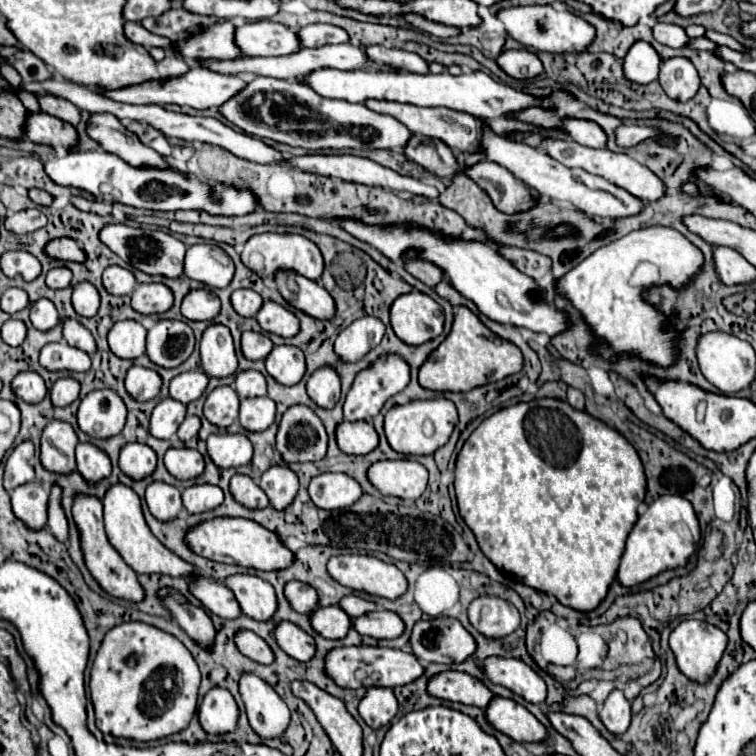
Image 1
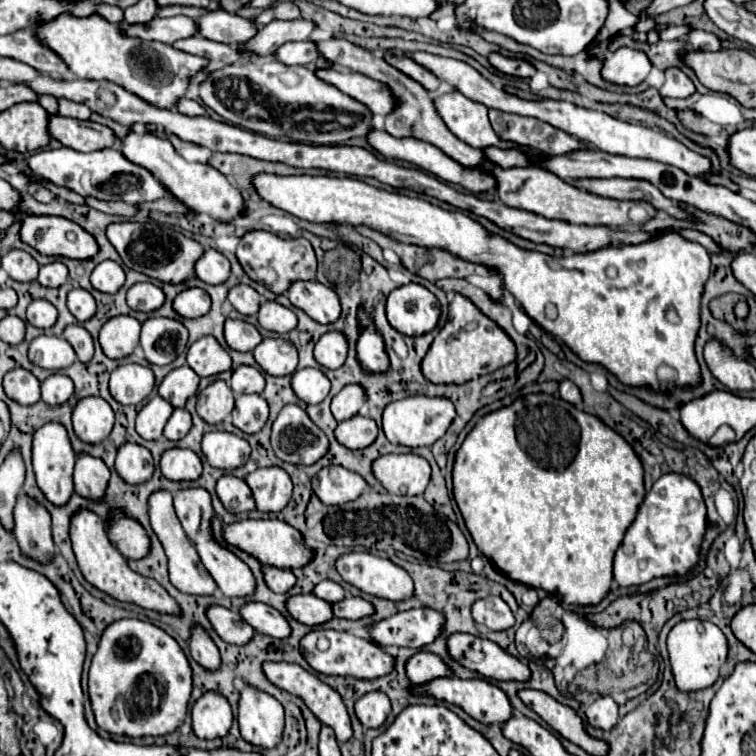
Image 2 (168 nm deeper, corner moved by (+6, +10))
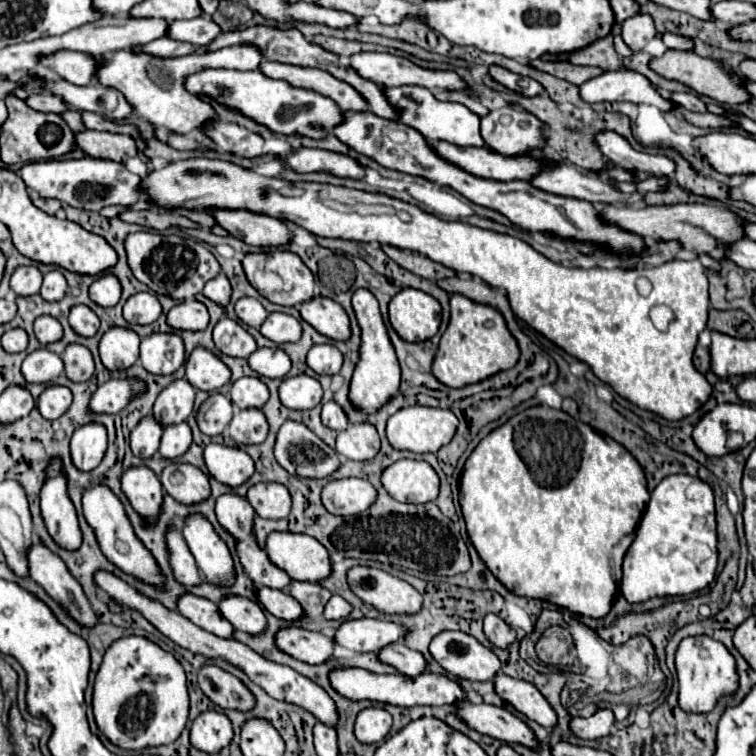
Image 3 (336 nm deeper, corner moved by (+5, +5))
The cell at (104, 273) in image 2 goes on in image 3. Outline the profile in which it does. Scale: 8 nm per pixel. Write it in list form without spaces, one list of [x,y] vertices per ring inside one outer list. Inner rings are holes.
[[[105,274],[101,278],[97,278],[91,286],[89,286],[89,298],[107,308],[107,306],[115,306],[121,298],[121,284],[119,278],[115,274]]]

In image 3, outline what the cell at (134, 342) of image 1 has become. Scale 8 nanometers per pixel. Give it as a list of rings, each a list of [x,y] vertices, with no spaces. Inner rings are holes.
[[[115,326],[107,330],[99,342],[99,354],[109,370],[125,370],[133,366],[139,358],[141,338],[131,328]]]

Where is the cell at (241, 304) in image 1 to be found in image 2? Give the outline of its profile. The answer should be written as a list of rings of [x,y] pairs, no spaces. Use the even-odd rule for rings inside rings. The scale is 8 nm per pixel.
[[[236,285],[228,293],[228,301],[242,315],[256,315],[262,303],[262,297],[248,285]]]

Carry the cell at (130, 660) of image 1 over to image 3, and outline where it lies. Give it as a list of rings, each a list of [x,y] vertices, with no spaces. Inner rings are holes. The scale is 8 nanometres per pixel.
[[[145,636],[119,638],[105,650],[93,684],[93,714],[99,730],[117,746],[143,750],[171,744],[189,716],[187,676],[179,660]]]

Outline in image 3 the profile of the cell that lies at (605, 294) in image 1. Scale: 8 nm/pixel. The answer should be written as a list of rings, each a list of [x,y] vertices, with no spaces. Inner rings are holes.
[[[209,158],[171,162],[145,176],[141,184],[159,208],[243,208],[295,222],[315,236],[389,244],[419,252],[459,274],[469,272],[479,276],[489,286],[507,292],[517,318],[567,354],[585,362],[619,396],[667,420],[681,420],[693,414],[707,402],[713,390],[707,378],[693,366],[697,338],[705,330],[709,312],[707,268],[699,256],[693,260],[675,258],[661,266],[639,266],[631,270],[619,266],[611,270],[599,266],[589,270],[567,268],[551,262],[519,238],[465,222],[445,222],[419,206],[385,194],[267,178],[231,162]],[[637,278],[651,282],[649,296],[637,292]],[[657,304],[667,304],[677,314],[669,332],[659,332],[649,318],[649,310]]]

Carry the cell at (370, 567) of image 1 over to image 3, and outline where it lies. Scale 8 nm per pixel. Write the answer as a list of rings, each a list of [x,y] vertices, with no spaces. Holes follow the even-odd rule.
[[[353,566],[347,572],[349,588],[373,608],[385,614],[413,614],[421,608],[421,594],[405,580],[379,568]]]

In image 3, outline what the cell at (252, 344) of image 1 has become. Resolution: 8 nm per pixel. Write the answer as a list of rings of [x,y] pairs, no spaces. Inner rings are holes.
[[[231,318],[219,320],[219,324],[213,330],[213,340],[215,340],[215,346],[227,356],[249,358],[257,350],[255,338]]]

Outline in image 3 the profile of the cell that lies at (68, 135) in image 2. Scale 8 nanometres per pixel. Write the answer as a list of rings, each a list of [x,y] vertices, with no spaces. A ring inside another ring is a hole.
[[[83,130],[75,134],[75,144],[91,158],[105,158],[113,162],[125,162],[137,154],[135,140],[127,134]]]

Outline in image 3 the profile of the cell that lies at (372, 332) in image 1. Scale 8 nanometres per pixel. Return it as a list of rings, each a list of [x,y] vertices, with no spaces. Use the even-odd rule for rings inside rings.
[[[319,344],[309,350],[307,366],[317,374],[337,374],[343,366],[343,354],[333,344]]]

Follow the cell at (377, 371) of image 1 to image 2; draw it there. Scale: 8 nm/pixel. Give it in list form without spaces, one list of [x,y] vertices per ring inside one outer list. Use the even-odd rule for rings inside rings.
[[[346,385],[338,395],[332,397],[330,411],[332,411],[334,419],[340,423],[340,421],[354,417],[364,403],[366,403],[364,389],[360,389],[360,385]]]

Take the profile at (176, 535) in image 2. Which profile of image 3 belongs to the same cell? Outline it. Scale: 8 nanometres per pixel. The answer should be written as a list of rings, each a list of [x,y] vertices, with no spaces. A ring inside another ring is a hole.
[[[169,526],[165,532],[165,544],[169,552],[169,564],[173,568],[173,576],[183,586],[199,586],[205,582],[205,578],[199,574],[197,564],[193,562],[193,556],[189,548],[185,546],[185,540],[181,532],[175,526]]]

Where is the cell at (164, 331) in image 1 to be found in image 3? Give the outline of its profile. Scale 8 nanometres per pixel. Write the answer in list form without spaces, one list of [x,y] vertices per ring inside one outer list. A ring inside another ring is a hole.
[[[153,332],[141,340],[141,364],[151,374],[173,374],[185,362],[183,338],[175,332]]]

